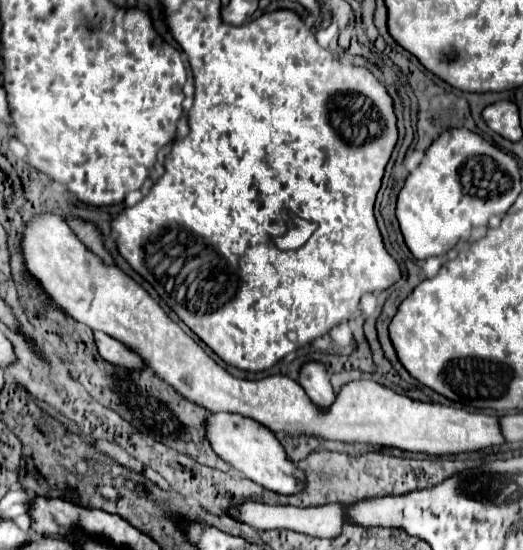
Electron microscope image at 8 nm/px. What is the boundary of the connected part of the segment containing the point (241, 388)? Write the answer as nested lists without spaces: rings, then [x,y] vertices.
[[[40,212],[26,222],[20,238],[20,252],[28,272],[44,284],[54,300],[58,300],[74,320],[84,322],[92,330],[110,334],[136,350],[162,380],[210,412],[230,412],[254,418],[274,434],[284,432],[288,436],[304,434],[324,440],[368,442],[410,452],[426,452],[432,456],[484,450],[488,446],[504,444],[498,416],[412,400],[372,380],[346,384],[336,396],[332,408],[320,414],[300,384],[288,376],[268,376],[254,382],[234,378],[188,334],[184,334],[140,284],[120,268],[106,266],[96,254],[80,244],[74,232],[56,214]]]

